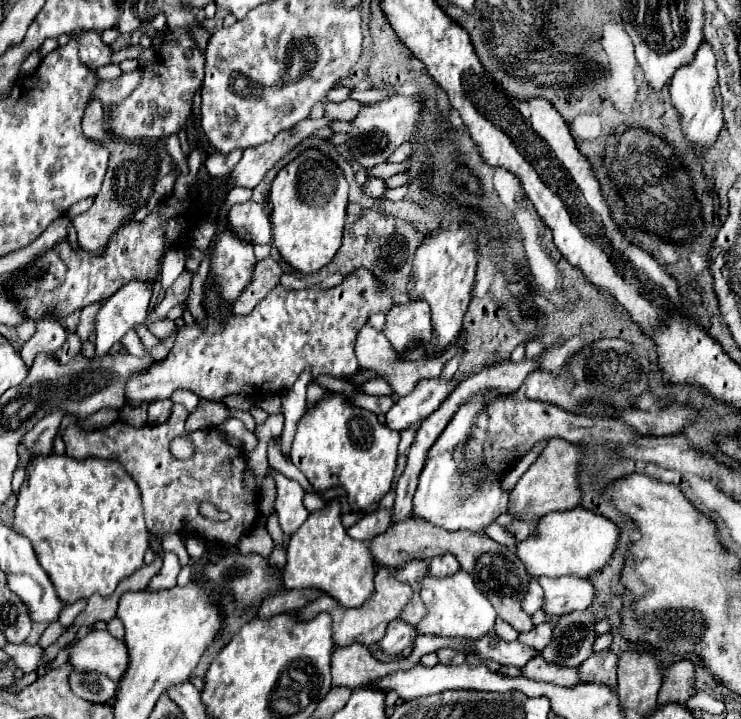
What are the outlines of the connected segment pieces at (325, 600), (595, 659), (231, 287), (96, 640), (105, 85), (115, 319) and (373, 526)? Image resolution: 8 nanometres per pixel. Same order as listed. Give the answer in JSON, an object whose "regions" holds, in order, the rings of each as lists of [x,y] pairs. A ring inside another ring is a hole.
{"regions":[[[[380,568],[376,572],[376,578],[374,578],[374,596],[364,602],[362,606],[358,608],[346,608],[342,606],[338,600],[334,600],[332,596],[320,596],[316,598],[312,604],[308,604],[308,608],[300,610],[298,616],[300,618],[312,618],[316,616],[318,612],[328,612],[332,616],[332,636],[334,636],[334,644],[336,646],[348,646],[348,644],[364,644],[364,646],[372,646],[372,644],[378,644],[384,634],[386,634],[386,628],[388,628],[388,622],[392,622],[394,618],[398,618],[402,612],[404,612],[404,606],[412,600],[414,596],[414,590],[410,584],[404,584],[396,578],[396,570],[392,568]]],[[[612,650],[594,652],[584,664],[578,668],[584,682],[598,682],[616,688],[616,670],[618,670],[618,656]]],[[[222,232],[212,250],[212,270],[210,284],[216,286],[220,296],[234,302],[250,280],[252,268],[256,264],[250,244],[244,244],[232,232]]],[[[98,630],[68,644],[68,662],[76,672],[100,672],[118,682],[128,664],[128,652],[122,640]]],[[[140,70],[130,72],[130,74],[122,74],[120,78],[110,80],[110,82],[100,80],[100,88],[96,88],[96,92],[92,92],[92,94],[94,94],[94,98],[98,98],[106,106],[120,104],[122,100],[128,98],[128,92],[132,92],[140,84],[140,80],[142,80]]],[[[132,280],[104,302],[96,316],[96,354],[108,354],[130,328],[146,320],[152,290],[152,280]]],[[[378,510],[372,514],[366,514],[362,520],[358,520],[352,528],[348,528],[348,534],[358,540],[372,540],[374,536],[380,536],[390,526],[390,510]]]]}

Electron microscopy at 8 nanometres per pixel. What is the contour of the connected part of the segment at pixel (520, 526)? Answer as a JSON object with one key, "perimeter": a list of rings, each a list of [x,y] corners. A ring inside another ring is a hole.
{"perimeter":[[[514,522],[514,524],[506,526],[506,528],[510,528],[510,530],[512,530],[512,534],[516,536],[516,540],[518,540],[518,542],[526,540],[526,538],[530,536],[530,532],[532,532],[532,524],[528,524],[528,522]]]}

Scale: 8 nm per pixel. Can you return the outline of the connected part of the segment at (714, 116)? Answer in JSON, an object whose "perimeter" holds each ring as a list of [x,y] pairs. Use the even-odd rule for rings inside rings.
{"perimeter":[[[706,40],[698,46],[694,58],[674,72],[670,82],[670,96],[672,96],[672,104],[678,108],[684,136],[698,148],[710,146],[716,140],[724,122],[722,122],[722,96],[718,88],[716,58],[712,46]]]}

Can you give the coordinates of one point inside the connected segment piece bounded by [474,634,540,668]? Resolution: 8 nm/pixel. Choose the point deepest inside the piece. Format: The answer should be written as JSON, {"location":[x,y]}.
{"location":[490,647]}

